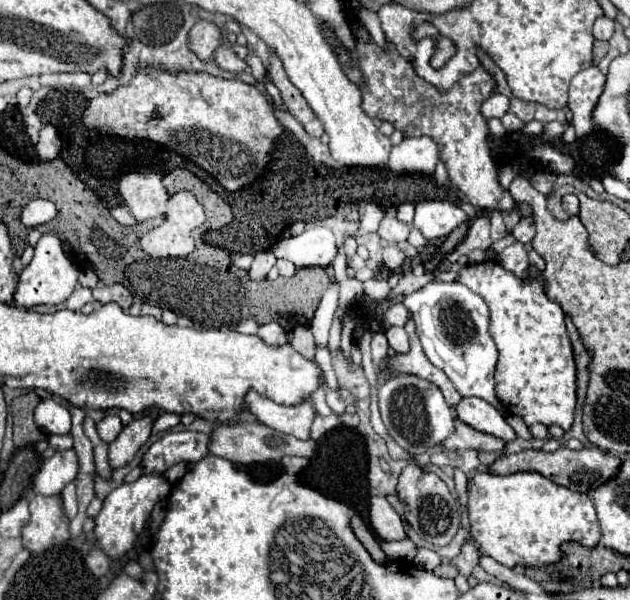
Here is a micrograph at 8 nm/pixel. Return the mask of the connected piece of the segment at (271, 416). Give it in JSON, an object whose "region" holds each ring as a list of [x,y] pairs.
{"region":[[[248,390],[248,394],[244,396],[244,410],[256,416],[258,422],[282,434],[290,434],[298,440],[310,438],[310,426],[316,418],[312,398],[304,398],[300,404],[294,406],[282,406],[258,394],[256,390]]]}

